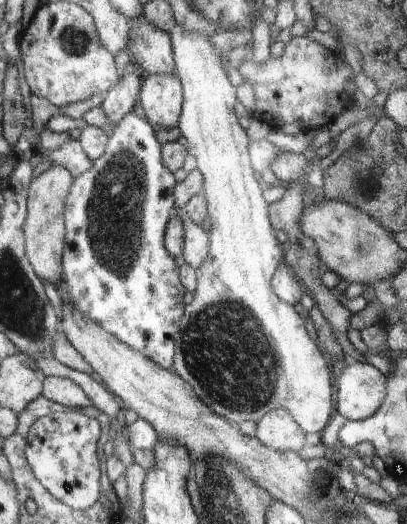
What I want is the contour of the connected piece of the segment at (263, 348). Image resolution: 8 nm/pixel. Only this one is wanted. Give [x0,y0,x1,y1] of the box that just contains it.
[169,25,335,434]

